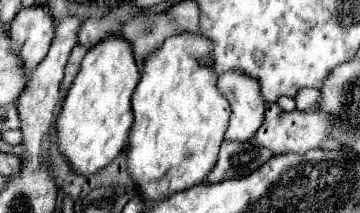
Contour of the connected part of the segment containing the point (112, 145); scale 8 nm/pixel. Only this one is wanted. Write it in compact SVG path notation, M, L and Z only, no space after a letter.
M103 40L87 52L55 122L59 152L67 158L73 174L95 174L125 150L133 122L131 94L139 80L139 66L123 40Z

